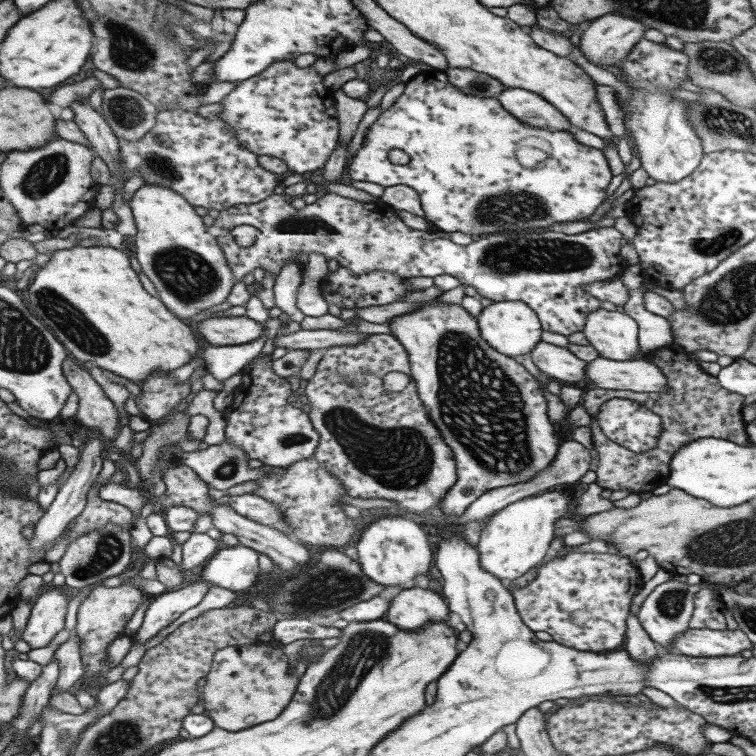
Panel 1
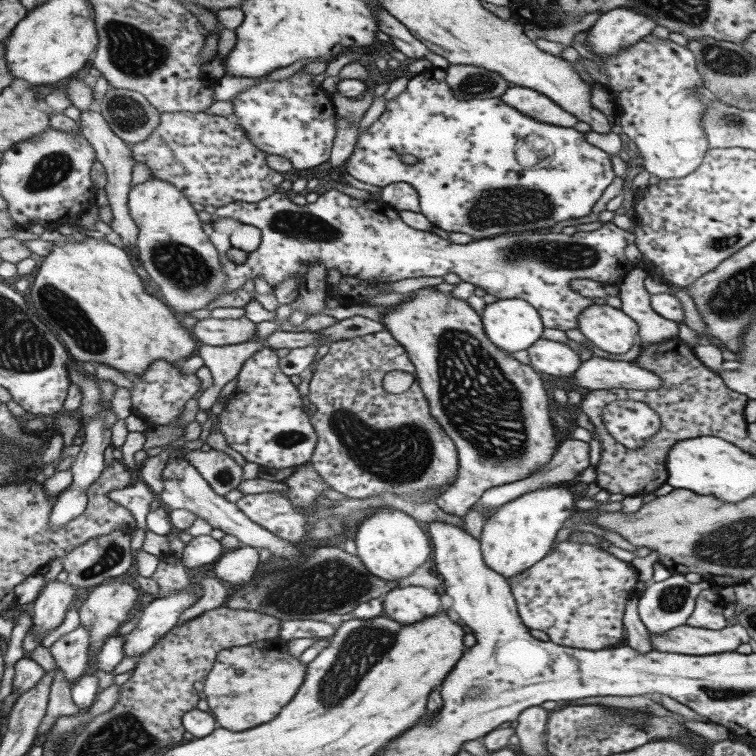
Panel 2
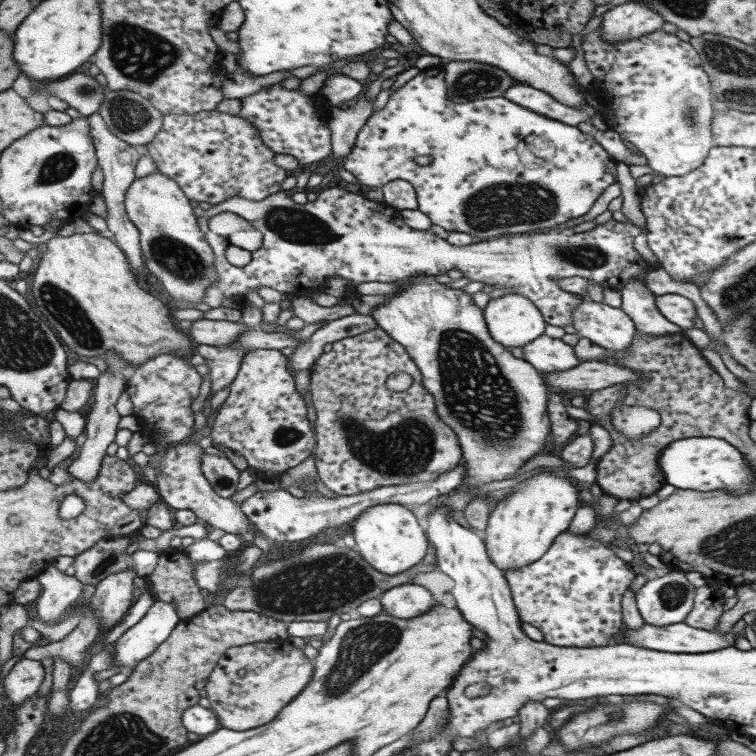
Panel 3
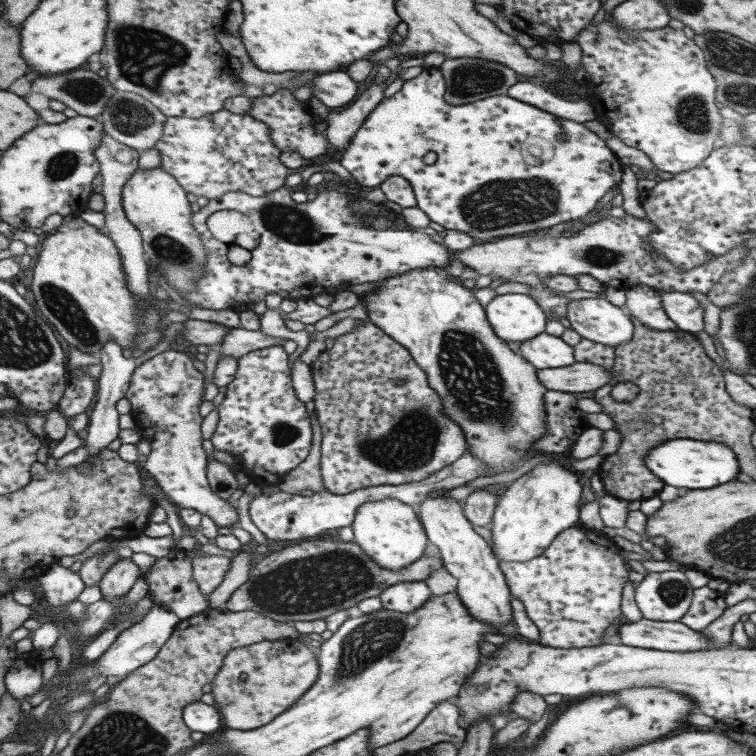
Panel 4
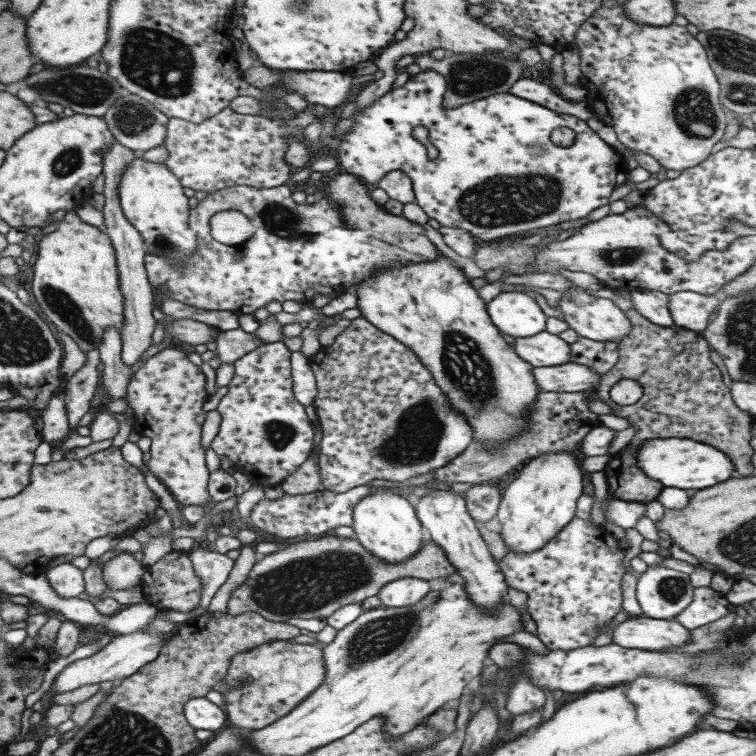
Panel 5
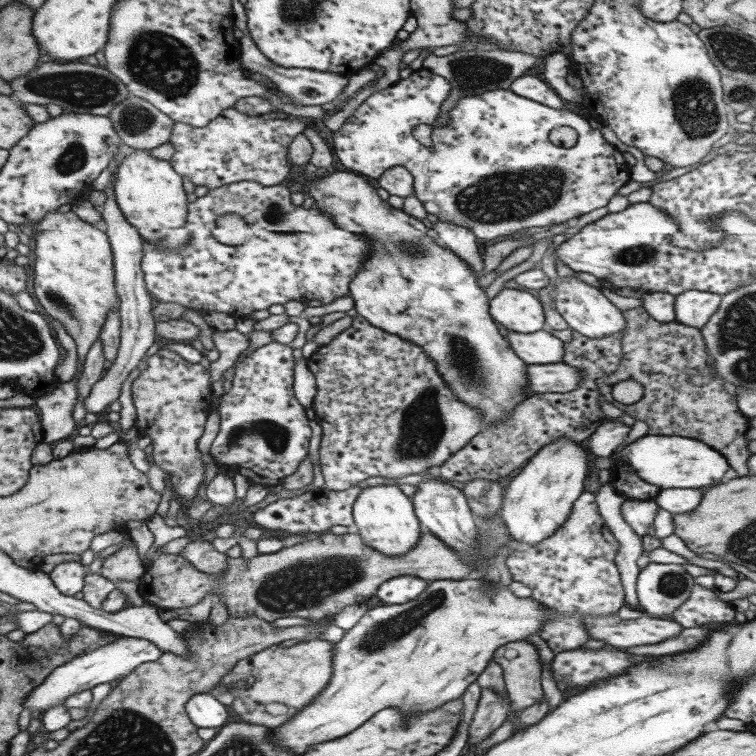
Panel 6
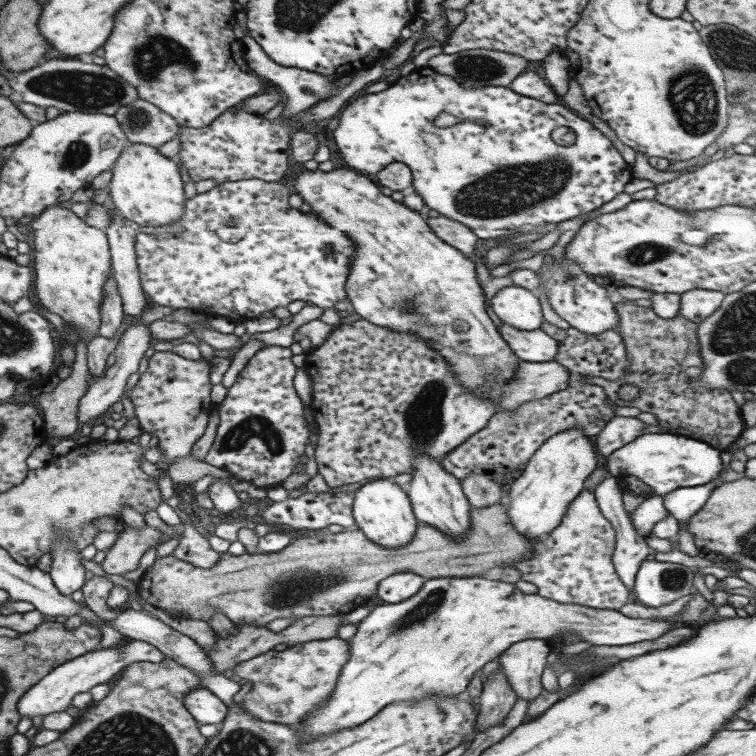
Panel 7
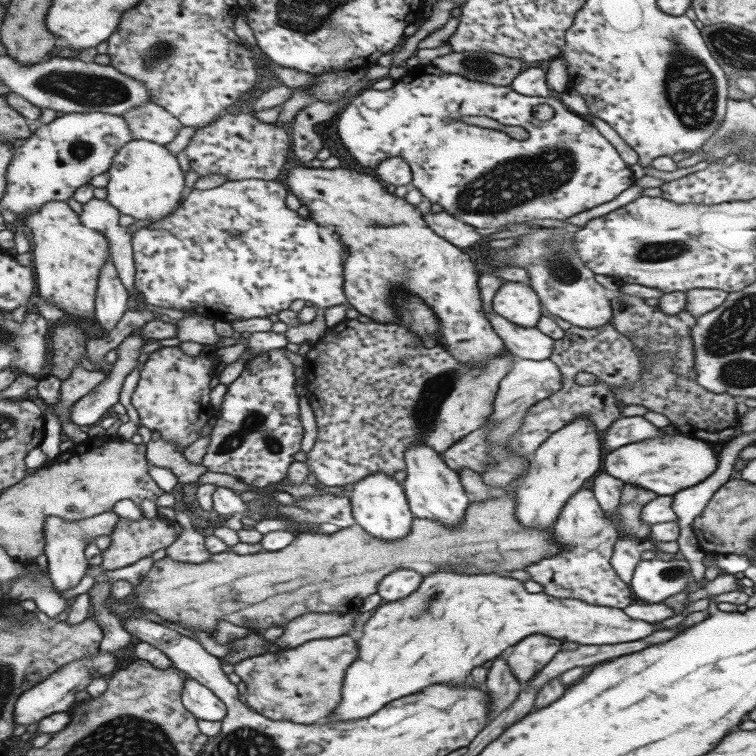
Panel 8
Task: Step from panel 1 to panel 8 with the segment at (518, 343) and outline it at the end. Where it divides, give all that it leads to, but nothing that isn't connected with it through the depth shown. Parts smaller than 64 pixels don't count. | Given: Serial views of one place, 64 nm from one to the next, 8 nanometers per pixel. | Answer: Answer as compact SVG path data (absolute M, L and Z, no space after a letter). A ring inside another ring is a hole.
M506 281L495 291L492 310L505 320L525 328L535 327L540 319L541 307L534 290L519 282Z

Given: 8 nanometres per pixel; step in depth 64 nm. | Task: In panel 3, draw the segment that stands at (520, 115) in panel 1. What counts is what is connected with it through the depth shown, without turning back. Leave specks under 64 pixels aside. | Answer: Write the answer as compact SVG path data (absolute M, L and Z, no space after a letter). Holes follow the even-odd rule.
M515 82L503 93L503 97L520 107L536 112L538 115L568 125L577 125L579 122L589 121L597 113L597 110L586 102L580 107L568 107L551 98L546 92L525 83Z

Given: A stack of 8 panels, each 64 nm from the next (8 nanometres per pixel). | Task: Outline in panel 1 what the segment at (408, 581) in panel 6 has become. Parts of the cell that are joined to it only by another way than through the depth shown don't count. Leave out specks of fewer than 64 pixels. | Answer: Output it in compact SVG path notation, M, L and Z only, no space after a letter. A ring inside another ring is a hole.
M406 588L389 601L385 619L397 628L412 631L427 623L452 623L454 618L437 589Z

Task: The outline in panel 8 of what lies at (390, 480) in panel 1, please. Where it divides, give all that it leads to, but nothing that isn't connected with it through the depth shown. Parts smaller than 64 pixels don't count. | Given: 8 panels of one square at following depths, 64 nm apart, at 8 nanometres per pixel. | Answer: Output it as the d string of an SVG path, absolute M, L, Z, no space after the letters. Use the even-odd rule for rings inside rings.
M344 318L342 321L331 327L326 327L325 334L321 336L319 342L310 344L309 352L303 357L302 369L304 388L307 391L305 396L308 399L309 406L314 414L316 428L316 437L312 448L306 454L305 461L291 461L287 467L286 479L293 486L299 486L306 482L306 476L313 473L315 479L324 487L334 487L355 484L363 480L364 476L373 473L374 470L392 475L397 470L404 470L403 453L404 450L413 443L425 443L430 446L436 453L441 454L449 446L453 445L456 440L462 439L463 436L483 427L488 416L492 411L492 400L497 392L500 380L510 371L515 356L511 353L502 352L500 355L489 359L486 363L469 363L459 362L451 353L439 344L433 348L424 348L421 346L421 339L415 337L410 330L402 325L395 323L381 324L375 321L365 319Z

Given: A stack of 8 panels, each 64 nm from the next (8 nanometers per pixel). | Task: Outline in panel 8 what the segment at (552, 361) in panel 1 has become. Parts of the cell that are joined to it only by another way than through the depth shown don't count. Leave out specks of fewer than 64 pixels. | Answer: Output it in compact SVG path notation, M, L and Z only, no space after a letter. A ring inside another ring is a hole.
M489 311L486 319L493 332L501 339L503 347L515 358L523 360L547 359L553 350L553 339L549 338L537 327L525 328L505 320L495 311Z

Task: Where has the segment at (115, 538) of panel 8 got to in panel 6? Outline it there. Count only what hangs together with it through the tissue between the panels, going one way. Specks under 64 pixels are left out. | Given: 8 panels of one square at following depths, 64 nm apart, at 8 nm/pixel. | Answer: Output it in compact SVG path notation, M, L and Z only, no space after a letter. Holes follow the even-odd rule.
M126 533L121 547L104 558L98 573L113 584L118 580L137 582L137 579L143 574L143 569L140 568L137 548L130 535Z

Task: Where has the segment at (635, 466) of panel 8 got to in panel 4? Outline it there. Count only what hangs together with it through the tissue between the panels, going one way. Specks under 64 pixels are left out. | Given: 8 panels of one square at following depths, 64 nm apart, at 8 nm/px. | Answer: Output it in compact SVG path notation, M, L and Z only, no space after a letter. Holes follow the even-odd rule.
M673 439L656 444L646 452L643 464L659 478L664 485L675 488L711 488L736 480L740 470L735 453L724 444L714 440Z

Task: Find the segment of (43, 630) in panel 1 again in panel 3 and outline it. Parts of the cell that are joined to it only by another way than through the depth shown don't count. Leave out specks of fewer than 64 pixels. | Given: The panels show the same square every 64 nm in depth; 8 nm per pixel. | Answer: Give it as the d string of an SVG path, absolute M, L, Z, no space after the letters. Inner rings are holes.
M53 563L46 565L36 579L40 584L40 593L34 600L37 620L45 624L56 624L61 620L63 610L73 605L83 584L73 575L67 576L57 570Z

